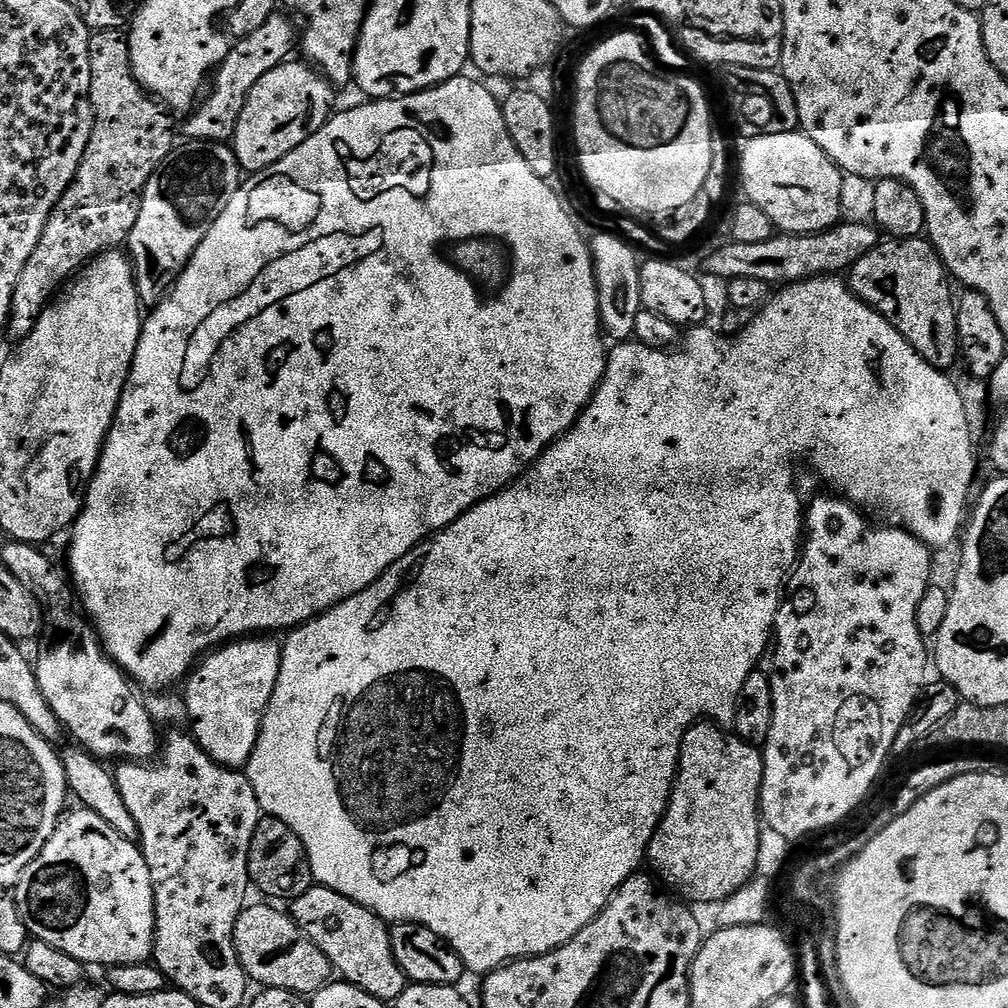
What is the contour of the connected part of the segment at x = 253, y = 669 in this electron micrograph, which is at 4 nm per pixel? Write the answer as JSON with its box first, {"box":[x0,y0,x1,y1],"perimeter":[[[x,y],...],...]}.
{"box":[182,634,281,770],"perimeter":[[[264,634],[233,640],[231,644],[223,645],[207,653],[187,677],[183,685],[185,688],[182,688],[182,695],[188,707],[188,719],[193,725],[196,723],[194,739],[206,754],[210,754],[210,758],[214,758],[214,762],[227,768],[240,770],[251,759],[260,737],[264,715],[270,706],[270,698],[274,694],[274,686],[278,682],[281,651],[281,641]]]}

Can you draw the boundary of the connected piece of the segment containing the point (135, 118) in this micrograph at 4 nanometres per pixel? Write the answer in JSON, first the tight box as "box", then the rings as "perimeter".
{"box":[6,31,178,342],"perimeter":[[[123,31],[92,32],[90,35],[90,98],[96,121],[86,154],[78,166],[74,182],[70,182],[58,206],[54,206],[46,222],[46,230],[42,230],[42,239],[34,249],[34,254],[30,254],[30,262],[26,262],[26,270],[22,270],[22,278],[18,278],[18,287],[14,290],[14,302],[6,329],[6,335],[13,342],[25,340],[31,334],[34,326],[38,326],[38,318],[45,308],[92,257],[119,249],[127,241],[130,230],[134,230],[134,222],[138,222],[138,210],[142,206],[146,182],[150,182],[160,163],[172,153],[177,143],[178,128],[172,125],[173,113],[156,97],[148,95],[134,78],[130,46]]]}

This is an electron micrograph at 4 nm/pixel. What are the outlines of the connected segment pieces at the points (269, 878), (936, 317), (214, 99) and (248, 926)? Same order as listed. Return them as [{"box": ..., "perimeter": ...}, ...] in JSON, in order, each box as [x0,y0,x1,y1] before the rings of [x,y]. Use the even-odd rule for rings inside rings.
[{"box":[248,815,313,902],"perimeter":[[[261,815],[248,851],[248,879],[255,891],[257,888],[258,891],[273,896],[268,897],[273,901],[291,902],[313,888],[312,867],[302,846],[302,838],[298,838],[298,834],[294,834],[286,822],[273,816]]]},{"box":[852,238,962,372],"perimeter":[[[892,238],[887,242],[877,244],[874,250],[870,250],[870,254],[852,265],[852,293],[859,300],[865,300],[875,312],[881,312],[886,322],[890,322],[890,326],[894,326],[894,330],[898,330],[898,334],[902,334],[902,338],[906,338],[906,342],[910,342],[910,346],[914,346],[914,350],[922,358],[926,358],[930,366],[940,372],[948,372],[955,366],[956,360],[958,364],[962,356],[956,325],[956,300],[954,292],[952,296],[951,286],[948,285],[950,273],[932,241],[927,238]]]},{"box":[182,14,298,142],"perimeter":[[[277,14],[266,18],[266,23],[258,30],[254,30],[254,34],[236,40],[229,47],[226,58],[211,77],[210,87],[207,89],[208,97],[206,97],[206,92],[195,111],[187,117],[189,120],[185,122],[184,128],[182,124],[183,135],[185,132],[188,140],[228,142],[235,137],[238,118],[242,114],[246,98],[250,94],[250,90],[254,90],[258,78],[263,78],[264,75],[270,74],[270,70],[285,63],[295,53],[292,52],[295,48],[297,51],[298,24],[296,28],[295,22],[297,23],[297,21],[291,15],[288,16]]]},{"box":[236,903,334,998],"perimeter":[[[271,903],[268,904],[256,904],[253,908],[252,905],[245,907],[236,923],[236,949],[244,972],[249,981],[256,983],[257,980],[260,986],[264,988],[281,988],[282,990],[297,992],[299,996],[305,998],[311,997],[324,989],[333,979],[334,969],[332,964],[326,958],[326,954],[322,954],[322,950],[318,950],[318,946],[313,940],[296,925],[296,921],[287,911],[279,912],[278,909],[271,908],[271,906],[276,906]]]}]

